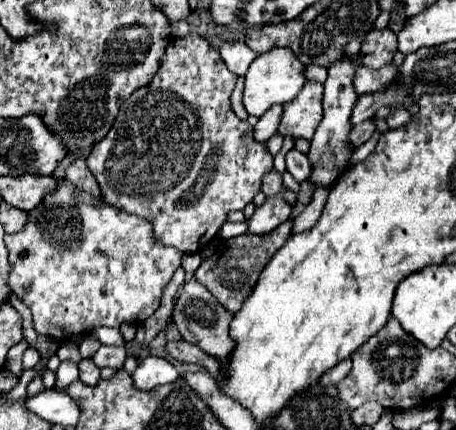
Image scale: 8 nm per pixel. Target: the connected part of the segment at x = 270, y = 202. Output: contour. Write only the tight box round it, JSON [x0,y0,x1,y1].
[248,196,290,234]

